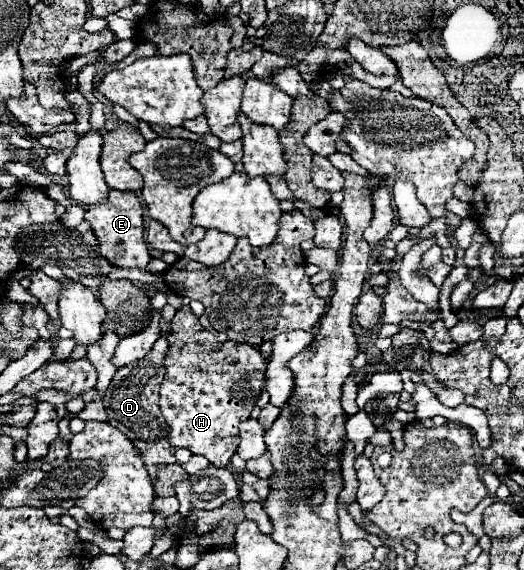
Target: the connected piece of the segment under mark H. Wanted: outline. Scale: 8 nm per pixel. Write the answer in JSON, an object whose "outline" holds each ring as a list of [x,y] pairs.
{"outline":[[[181,307],[173,321],[171,321],[171,333],[167,335],[169,349],[165,355],[165,377],[161,383],[161,401],[159,407],[165,415],[165,421],[169,425],[169,437],[167,441],[173,447],[185,447],[195,455],[205,456],[211,465],[217,468],[224,468],[230,462],[233,453],[239,445],[237,425],[245,419],[249,419],[257,397],[265,389],[265,369],[267,359],[263,353],[247,343],[235,343],[215,341],[215,334],[204,330],[199,325],[197,317],[191,313],[189,307]]]}

